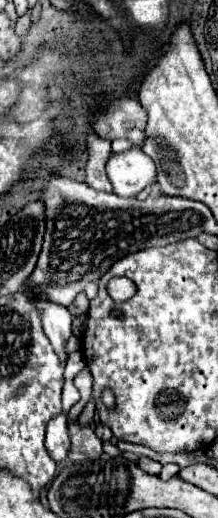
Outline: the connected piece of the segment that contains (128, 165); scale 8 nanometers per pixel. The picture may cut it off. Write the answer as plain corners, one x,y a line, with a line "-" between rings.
136,146
126,152
112,154
106,164
106,174
120,196
136,196
142,188
156,184
154,162

